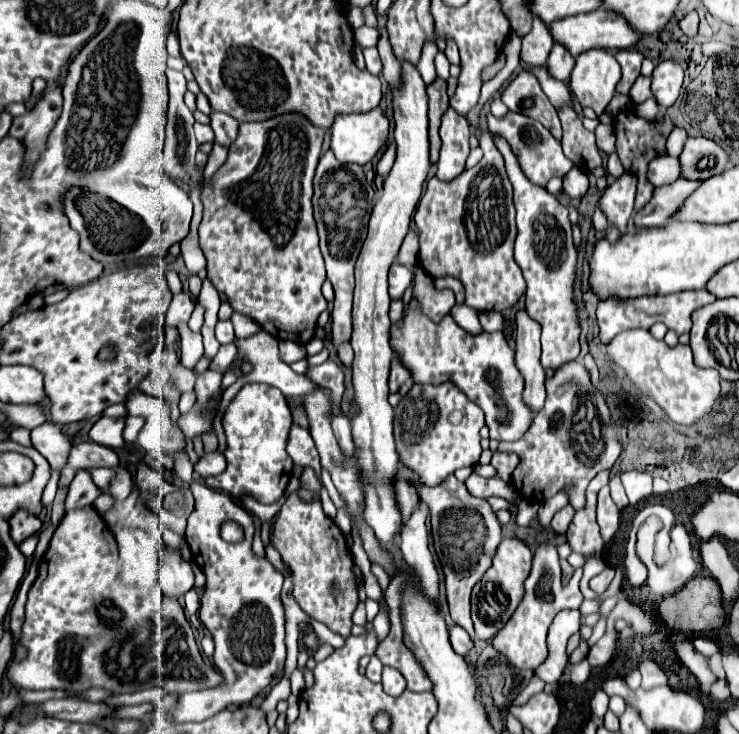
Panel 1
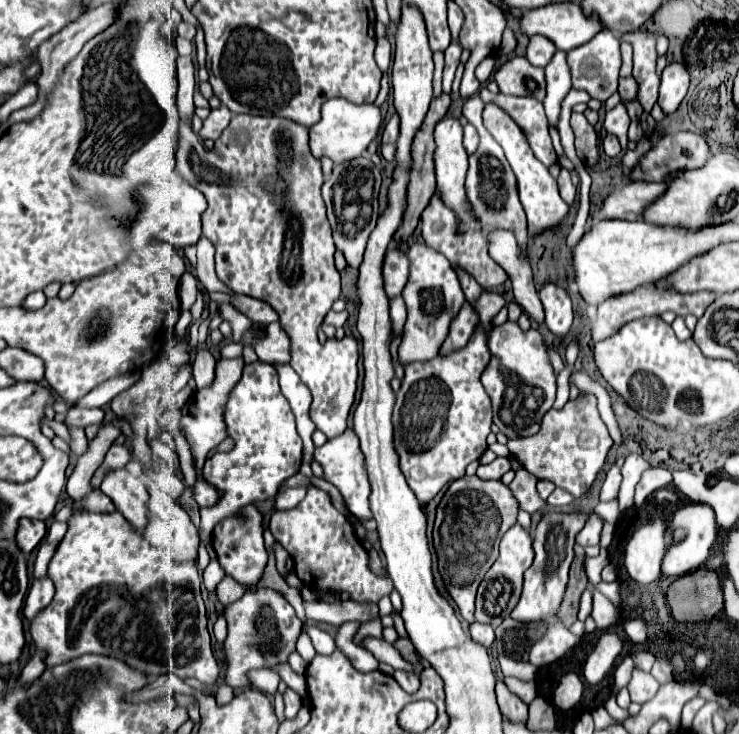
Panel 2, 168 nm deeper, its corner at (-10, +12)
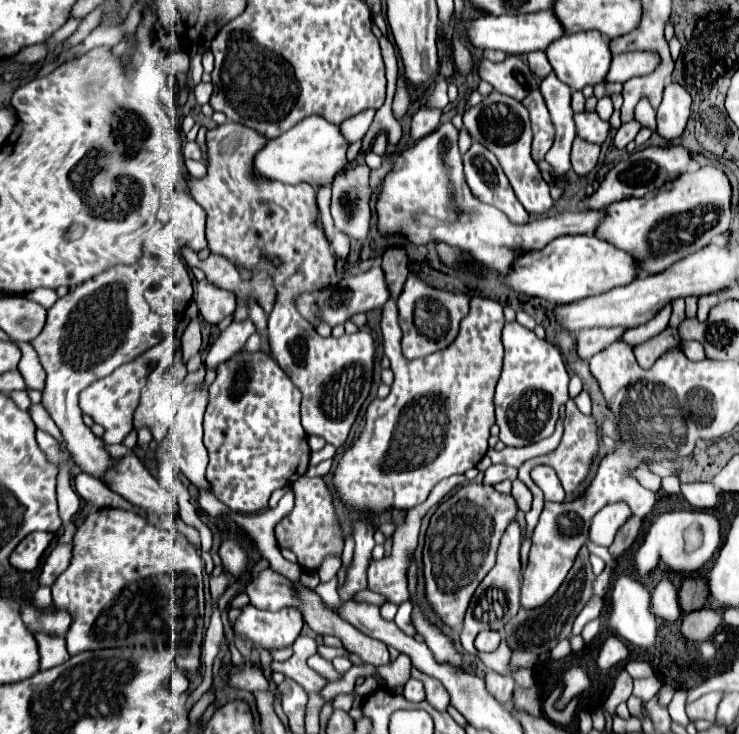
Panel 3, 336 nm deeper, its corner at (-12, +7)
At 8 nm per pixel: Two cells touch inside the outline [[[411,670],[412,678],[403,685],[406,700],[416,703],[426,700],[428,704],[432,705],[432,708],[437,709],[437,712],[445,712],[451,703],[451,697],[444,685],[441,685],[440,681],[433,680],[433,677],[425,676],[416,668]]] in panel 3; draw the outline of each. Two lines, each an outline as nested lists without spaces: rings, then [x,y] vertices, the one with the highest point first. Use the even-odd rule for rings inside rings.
[[[416,668],[411,670],[412,678],[419,679],[421,684],[424,685],[425,700],[428,701],[428,704],[432,705],[432,708],[436,708],[437,712],[445,712],[451,703],[451,697],[444,685],[441,685],[440,681],[433,680],[433,677],[425,676]]]
[[[408,679],[407,683],[403,685],[403,694],[406,700],[419,703],[419,701],[425,700],[424,685],[419,679]]]

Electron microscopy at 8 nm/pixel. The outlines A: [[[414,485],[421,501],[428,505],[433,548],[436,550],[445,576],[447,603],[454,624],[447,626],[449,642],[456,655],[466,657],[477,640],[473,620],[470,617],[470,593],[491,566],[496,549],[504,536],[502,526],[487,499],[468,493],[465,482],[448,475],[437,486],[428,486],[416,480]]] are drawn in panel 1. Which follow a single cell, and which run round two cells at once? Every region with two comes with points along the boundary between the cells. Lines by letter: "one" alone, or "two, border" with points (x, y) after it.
A: two, border (454, 623), (457, 623), (467, 633), (473, 643)

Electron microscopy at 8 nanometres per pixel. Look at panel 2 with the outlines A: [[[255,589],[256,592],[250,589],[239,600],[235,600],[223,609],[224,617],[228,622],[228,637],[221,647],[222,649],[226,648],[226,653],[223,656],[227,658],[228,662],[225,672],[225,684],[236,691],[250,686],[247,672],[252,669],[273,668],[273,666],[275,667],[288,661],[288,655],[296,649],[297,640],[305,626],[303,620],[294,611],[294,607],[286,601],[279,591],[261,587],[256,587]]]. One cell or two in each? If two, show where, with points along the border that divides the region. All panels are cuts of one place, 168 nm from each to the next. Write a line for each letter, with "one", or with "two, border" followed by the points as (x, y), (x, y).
A: one

